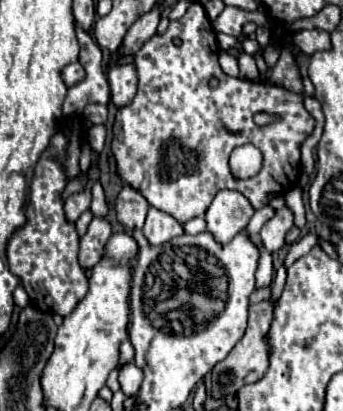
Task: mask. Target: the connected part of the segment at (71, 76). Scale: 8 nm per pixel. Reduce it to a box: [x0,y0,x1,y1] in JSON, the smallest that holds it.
[62,62,86,88]

